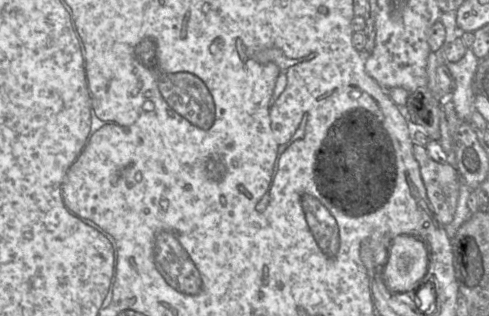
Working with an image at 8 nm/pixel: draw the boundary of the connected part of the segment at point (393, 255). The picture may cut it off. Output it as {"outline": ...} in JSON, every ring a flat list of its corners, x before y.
{"outline":[[399,235,391,243,383,280,391,291,406,293,426,275,428,264,426,245,416,237]]}

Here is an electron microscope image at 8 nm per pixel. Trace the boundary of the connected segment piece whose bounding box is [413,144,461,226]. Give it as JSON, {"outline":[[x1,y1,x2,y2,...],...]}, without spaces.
{"outline":[[414,144,413,153,419,163,420,175,436,219,445,226,454,218,461,177,457,169,450,164,435,162,425,146]]}

